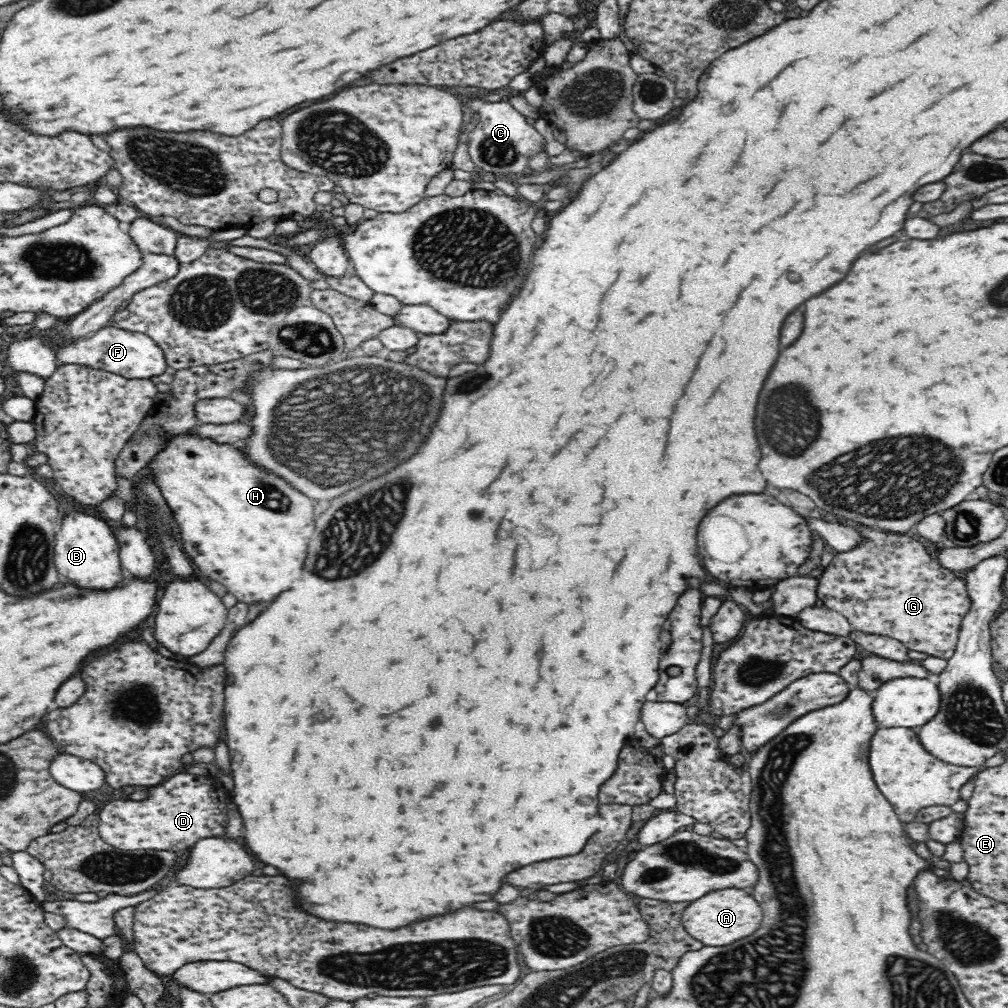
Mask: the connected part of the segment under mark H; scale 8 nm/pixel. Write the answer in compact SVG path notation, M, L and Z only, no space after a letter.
M182 433L181 435L172 437L161 451L154 455L154 460L150 462L146 471L155 481L158 488L162 491L162 496L166 499L168 506L174 512L174 518L182 530L182 548L185 554L191 559L196 568L210 577L211 580L222 580L222 584L226 584L232 594L246 604L254 604L254 602L272 602L278 594L282 594L284 590L288 590L290 586L294 586L294 582L298 582L300 572L304 570L304 560L306 560L306 550L308 550L308 540L310 534L314 532L314 502L310 498L306 498L298 490L289 486L284 480L281 480L274 474L269 474L260 468L257 468L252 462L246 462L244 456L238 452L237 444L214 443L210 439L202 439L196 435Z

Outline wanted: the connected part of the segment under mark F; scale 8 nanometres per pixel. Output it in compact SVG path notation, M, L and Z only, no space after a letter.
M110 325L82 338L62 341L54 345L56 365L84 365L93 369L119 374L127 379L149 379L166 372L166 357L163 350L147 334L132 332Z

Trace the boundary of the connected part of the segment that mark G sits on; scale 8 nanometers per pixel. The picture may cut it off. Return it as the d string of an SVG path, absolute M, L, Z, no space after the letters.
M864 525L858 526L857 530L864 535L865 541L852 550L847 550L842 554L835 554L834 558L830 560L830 564L822 568L822 574L817 578L817 599L822 600L824 607L843 614L852 625L853 630L866 634L887 636L900 641L900 643L904 644L908 650L922 652L926 656L936 656L936 658L944 658L944 660L948 660L956 650L962 620L964 620L964 617L968 614L972 605L972 599L970 599L970 595L968 595L966 581L962 578L956 577L954 571L948 570L938 564L936 559L932 559L930 555L928 555L924 546L922 546L919 541L910 538L910 536L886 533L884 531L880 532L879 530Z

